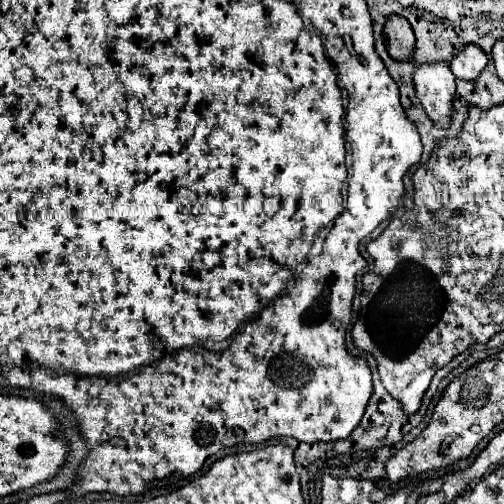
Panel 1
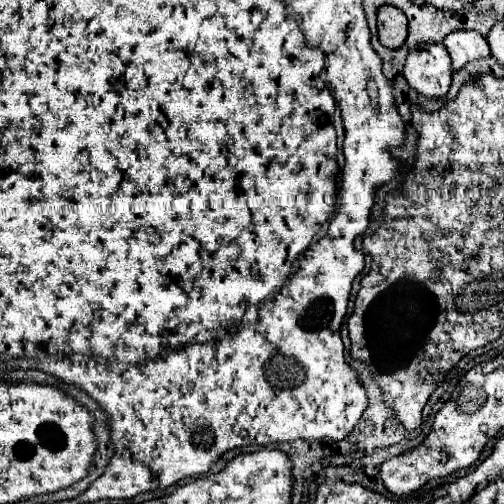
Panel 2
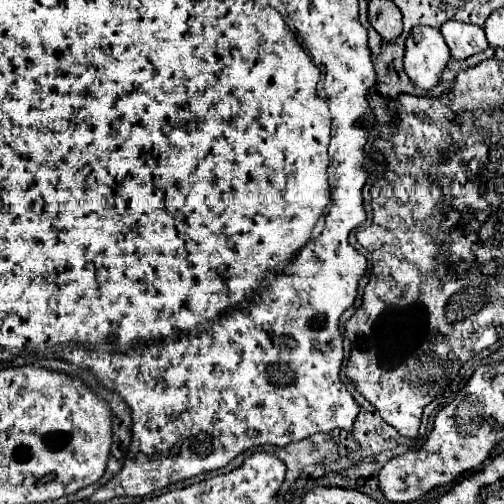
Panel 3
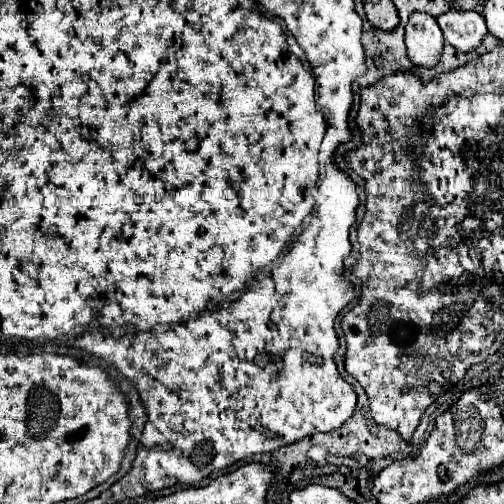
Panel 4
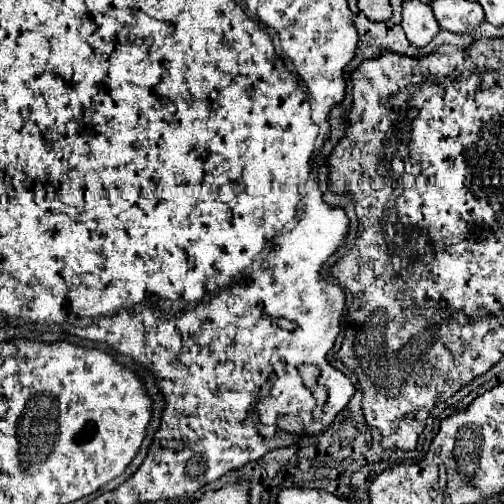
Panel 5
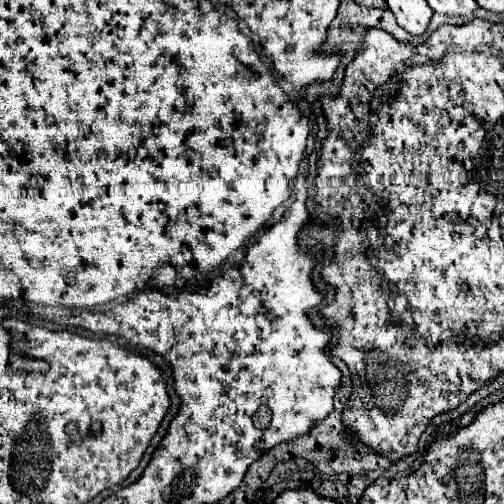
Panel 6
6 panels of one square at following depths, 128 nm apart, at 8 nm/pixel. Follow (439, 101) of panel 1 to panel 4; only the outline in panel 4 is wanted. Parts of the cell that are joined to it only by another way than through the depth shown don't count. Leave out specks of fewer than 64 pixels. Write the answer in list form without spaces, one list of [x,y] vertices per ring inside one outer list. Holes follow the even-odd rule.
[[[412,12],[412,18],[406,24],[408,58],[416,66],[432,68],[438,64],[442,46],[444,46],[444,38],[436,18],[424,12]]]

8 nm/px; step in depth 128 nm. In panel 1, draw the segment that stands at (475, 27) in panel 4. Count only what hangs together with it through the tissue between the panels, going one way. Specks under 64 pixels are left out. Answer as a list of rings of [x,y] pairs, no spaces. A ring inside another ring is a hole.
[[[464,44],[464,48],[456,52],[456,56],[452,56],[450,60],[450,68],[454,76],[462,80],[474,80],[486,68],[486,64],[488,64],[488,56],[476,44]]]

